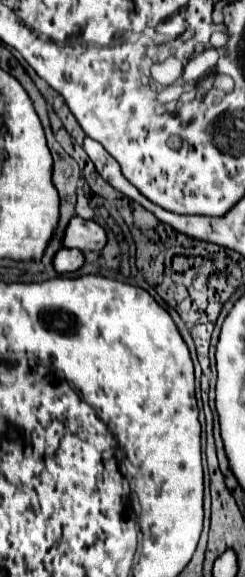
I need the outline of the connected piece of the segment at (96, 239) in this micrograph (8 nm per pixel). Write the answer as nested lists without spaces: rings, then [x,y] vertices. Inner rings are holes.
[[[72,217],[66,231],[62,245],[76,247],[80,251],[100,251],[106,243],[106,231],[96,221],[86,221],[82,217]]]

